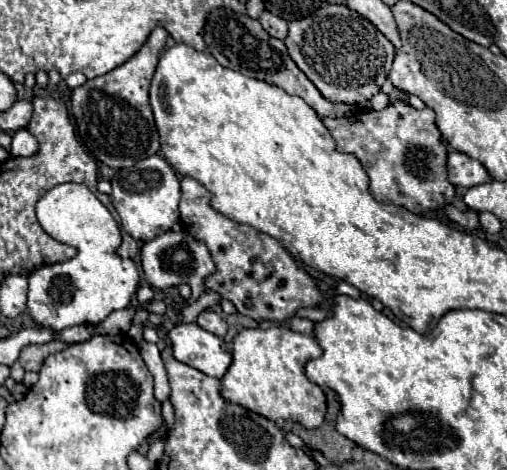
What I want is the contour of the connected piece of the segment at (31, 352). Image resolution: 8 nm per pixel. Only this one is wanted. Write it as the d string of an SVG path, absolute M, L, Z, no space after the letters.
M51 341L51 343L43 343L43 345L27 345L27 347L23 347L23 351L19 355L19 363L23 365L25 371L39 371L45 357L49 357L51 353L63 351L65 347L67 347L67 343L63 343L63 341Z

